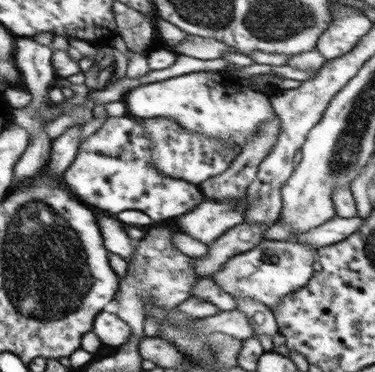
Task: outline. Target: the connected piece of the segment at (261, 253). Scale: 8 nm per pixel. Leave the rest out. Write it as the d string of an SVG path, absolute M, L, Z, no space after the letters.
M265 240L248 251L236 255L212 276L212 281L220 291L226 291L230 297L252 297L262 302L268 309L280 307L286 295L304 288L314 276L314 262L317 250L308 245L300 245L292 240Z

